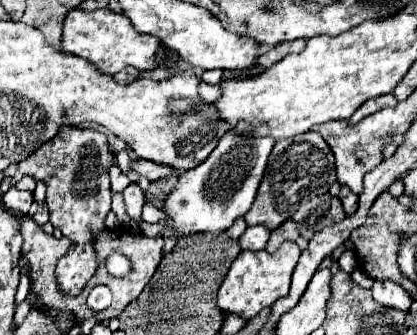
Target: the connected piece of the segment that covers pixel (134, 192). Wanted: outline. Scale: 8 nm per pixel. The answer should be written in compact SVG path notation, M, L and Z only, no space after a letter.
M132 183L132 185L128 185L128 187L124 189L122 195L124 195L126 213L130 215L130 219L140 221L140 211L142 211L142 207L144 207L144 203L146 203L146 199L144 199L144 191L142 191L136 183Z

